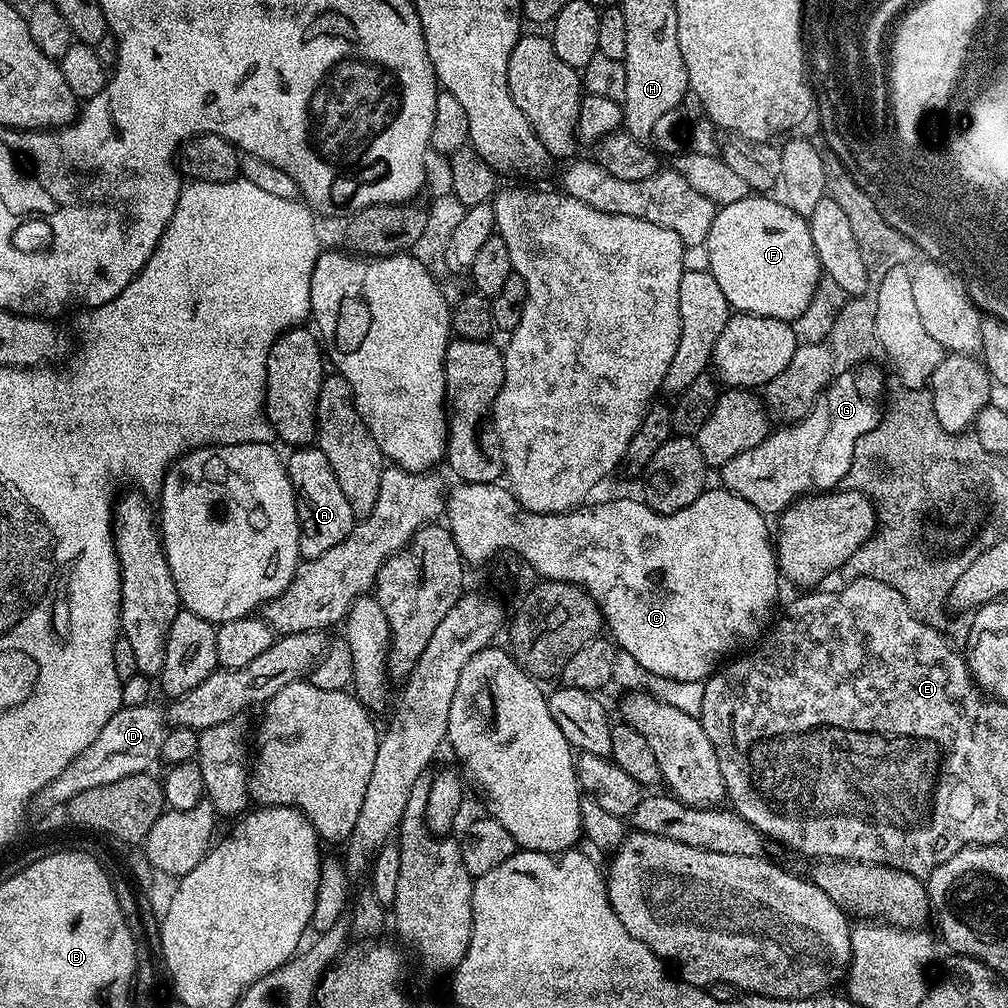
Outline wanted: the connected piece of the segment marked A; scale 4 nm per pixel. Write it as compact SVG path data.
M296 446L289 452L292 453L286 456L286 467L296 495L300 523L300 554L304 560L313 560L347 538L354 517L342 494L342 486L338 486L338 478L334 478L334 470L330 470L326 454L322 454L318 446Z

